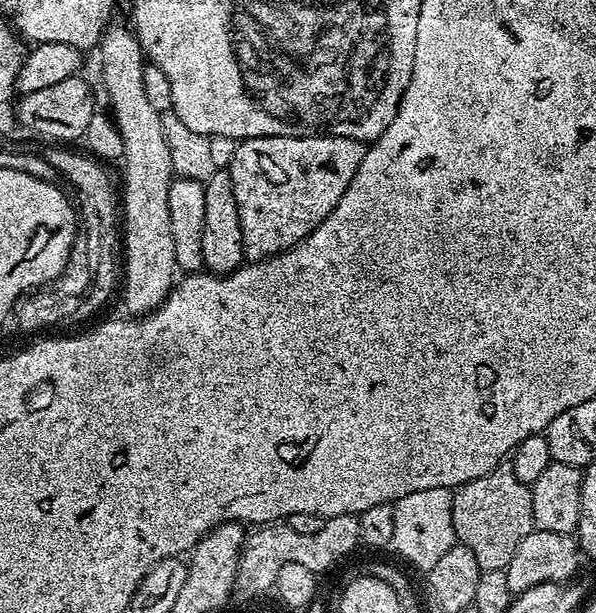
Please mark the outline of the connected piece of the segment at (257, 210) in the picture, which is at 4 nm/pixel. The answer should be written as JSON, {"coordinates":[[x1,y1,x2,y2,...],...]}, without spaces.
{"coordinates":[[320,134,318,136,258,136,252,140,238,141,238,143,234,145,234,148,235,153,231,156,229,171,231,173,233,194,237,198,237,214,241,222,243,255,248,261,254,262,257,260,265,260,269,256,275,256,278,252,289,250,294,244,300,244,314,228,321,226,321,222,325,222,325,218,335,209,337,202,341,202,341,194,345,194,345,190,349,190,349,182,353,182,353,178,357,174,357,166,361,166,361,158,365,158,368,145,362,140,345,138,344,136]]}

